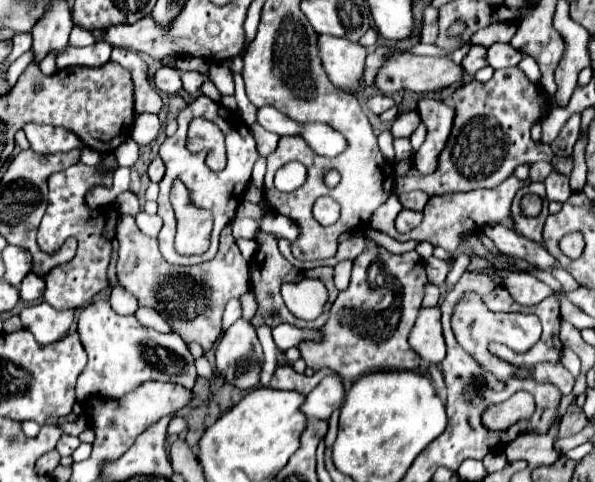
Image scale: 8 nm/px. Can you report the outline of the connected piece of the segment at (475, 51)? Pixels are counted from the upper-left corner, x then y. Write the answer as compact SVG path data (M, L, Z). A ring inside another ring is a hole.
M473 45L469 49L469 53L463 57L461 67L465 69L465 73L473 75L475 71L479 71L481 67L487 67L487 49L483 45Z

